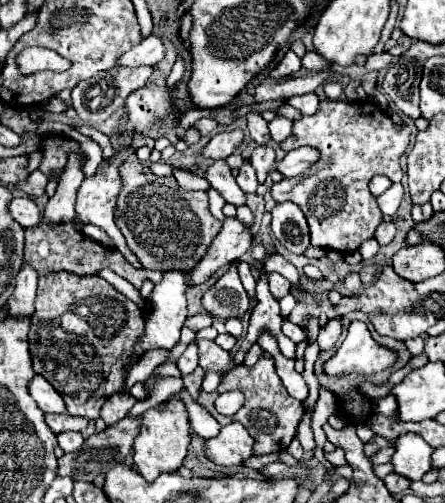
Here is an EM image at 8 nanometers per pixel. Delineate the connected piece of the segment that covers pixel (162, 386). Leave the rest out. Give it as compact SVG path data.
M148 378L144 384L150 386L150 390L152 390L154 394L152 394L148 400L138 402L138 404L128 412L128 418L136 418L136 416L140 416L140 414L146 412L148 408L158 406L160 402L168 400L172 394L180 392L180 388L184 388L182 378Z

